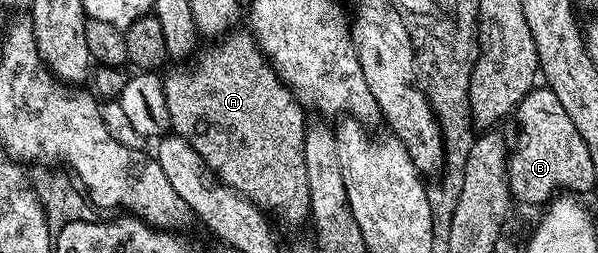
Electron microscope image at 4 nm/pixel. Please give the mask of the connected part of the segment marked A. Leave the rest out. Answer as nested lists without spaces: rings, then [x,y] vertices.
[[[240,30],[225,34],[217,42],[221,42],[217,47],[208,47],[204,52],[201,50],[195,56],[196,72],[172,71],[163,76],[171,130],[194,145],[202,161],[206,161],[208,168],[215,171],[227,187],[233,187],[261,211],[273,216],[276,214],[282,222],[296,227],[303,219],[305,222],[309,218],[312,209],[304,156],[306,111],[280,79],[280,74],[272,68],[268,58],[261,53],[256,38],[247,30]]]

